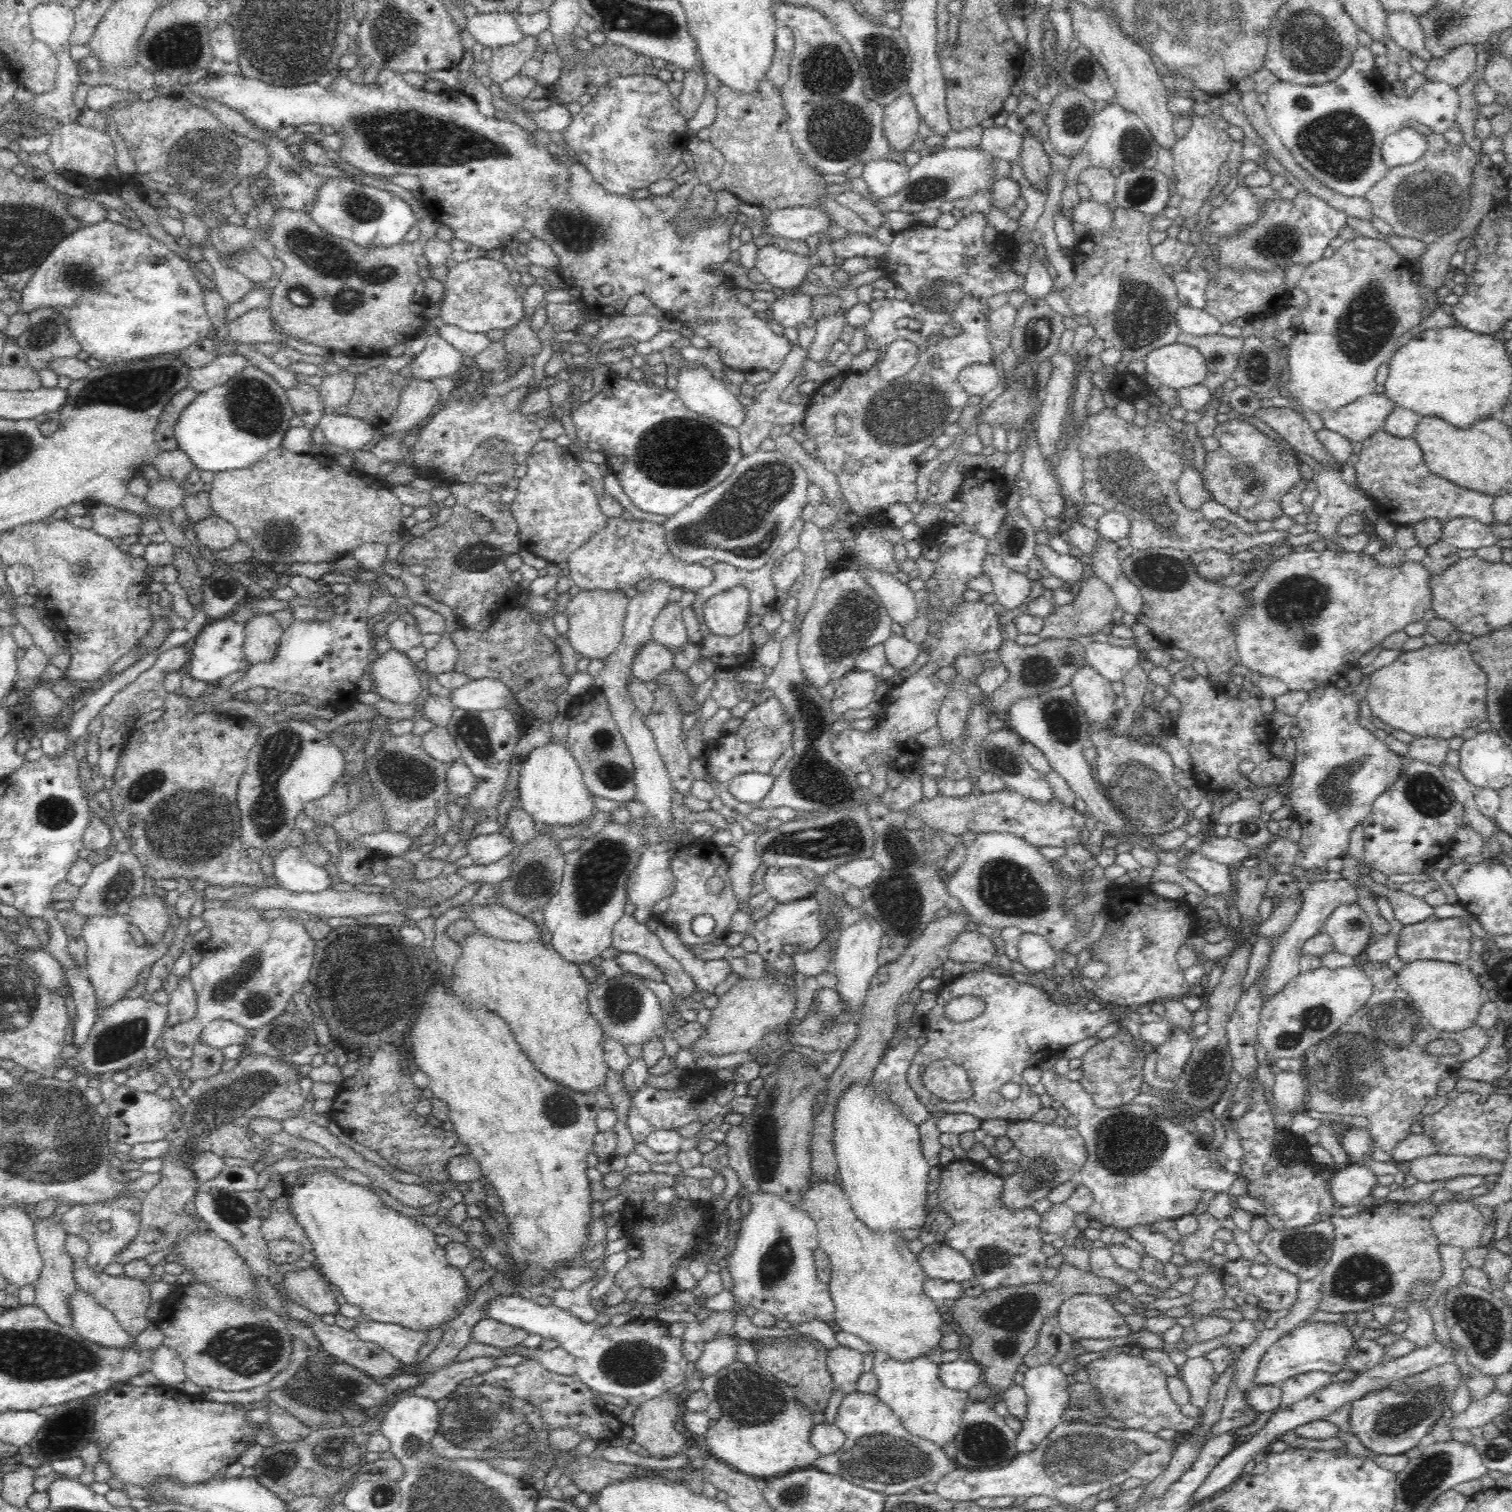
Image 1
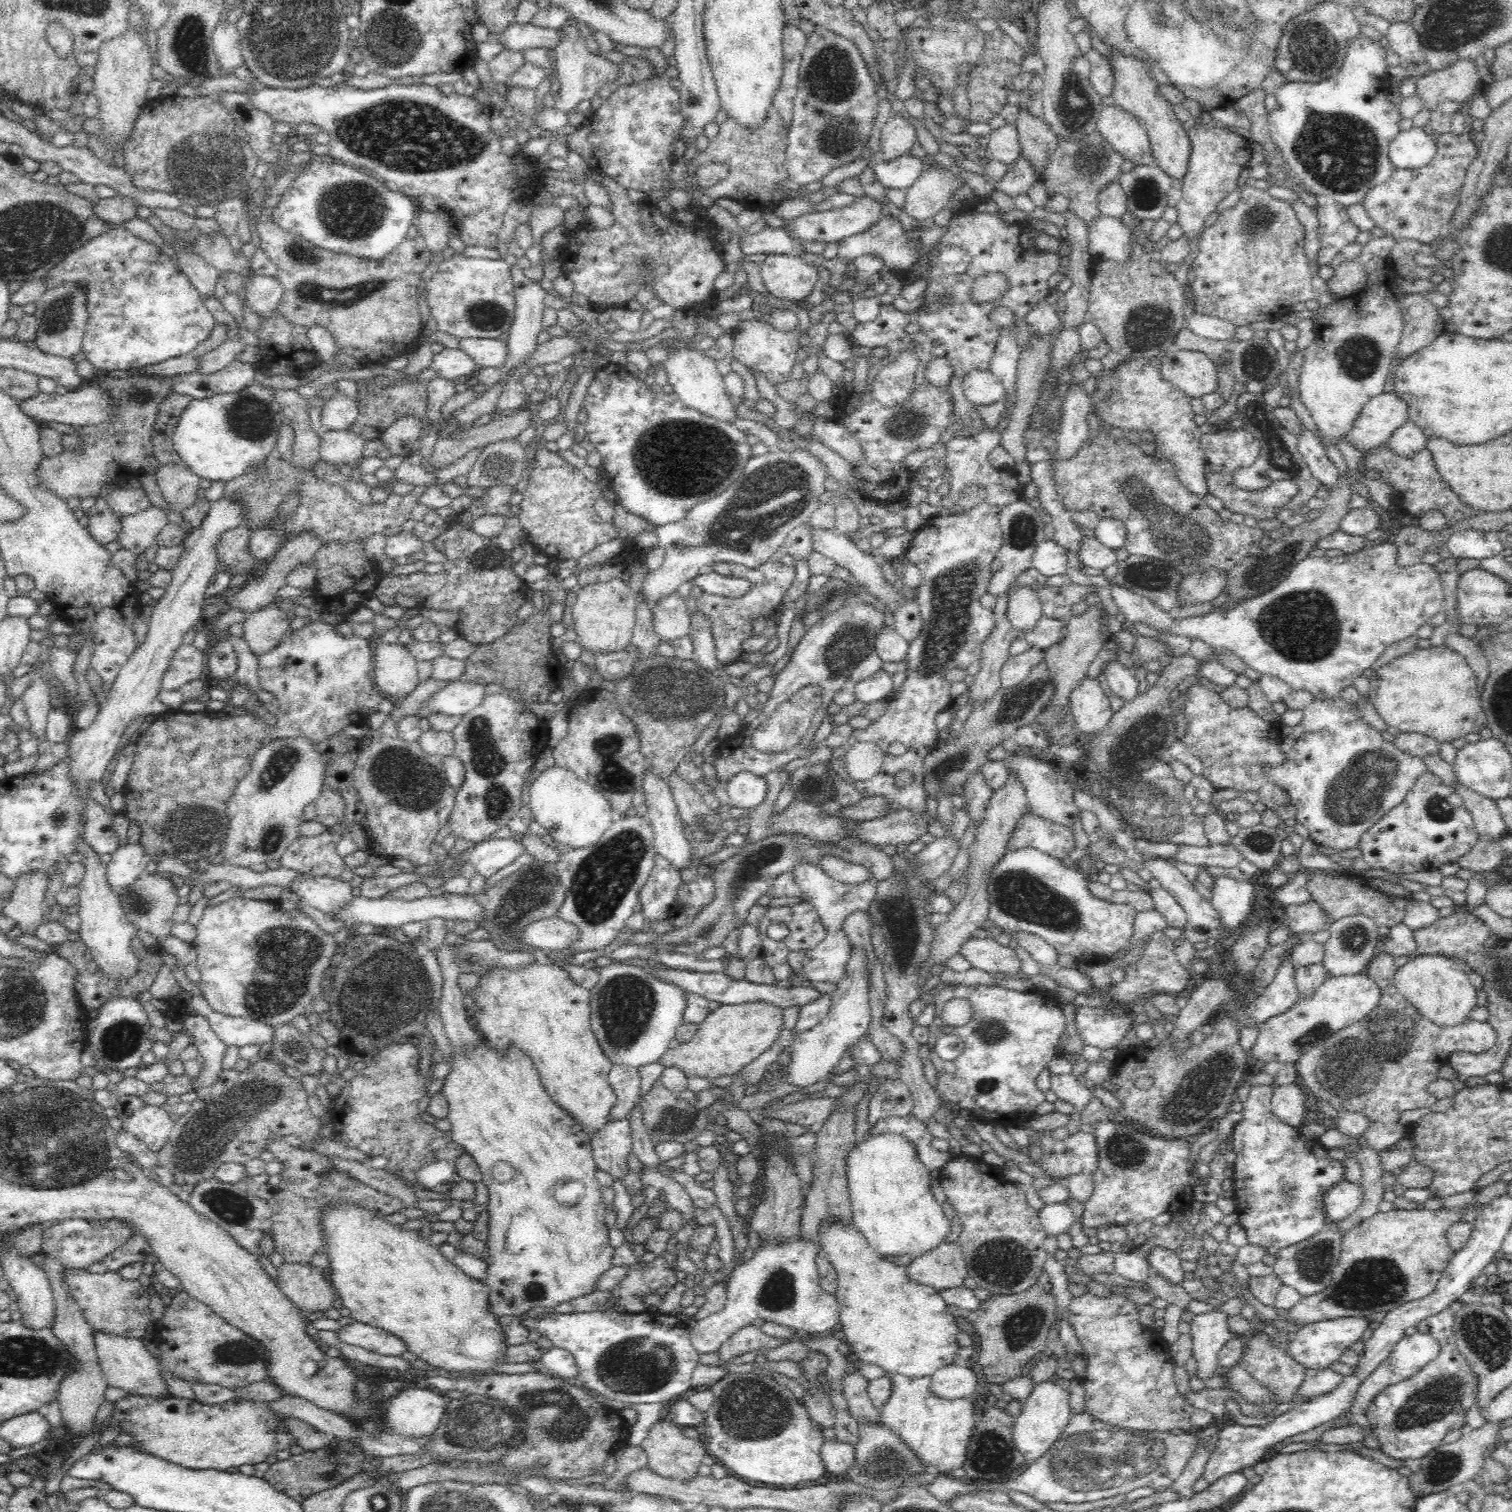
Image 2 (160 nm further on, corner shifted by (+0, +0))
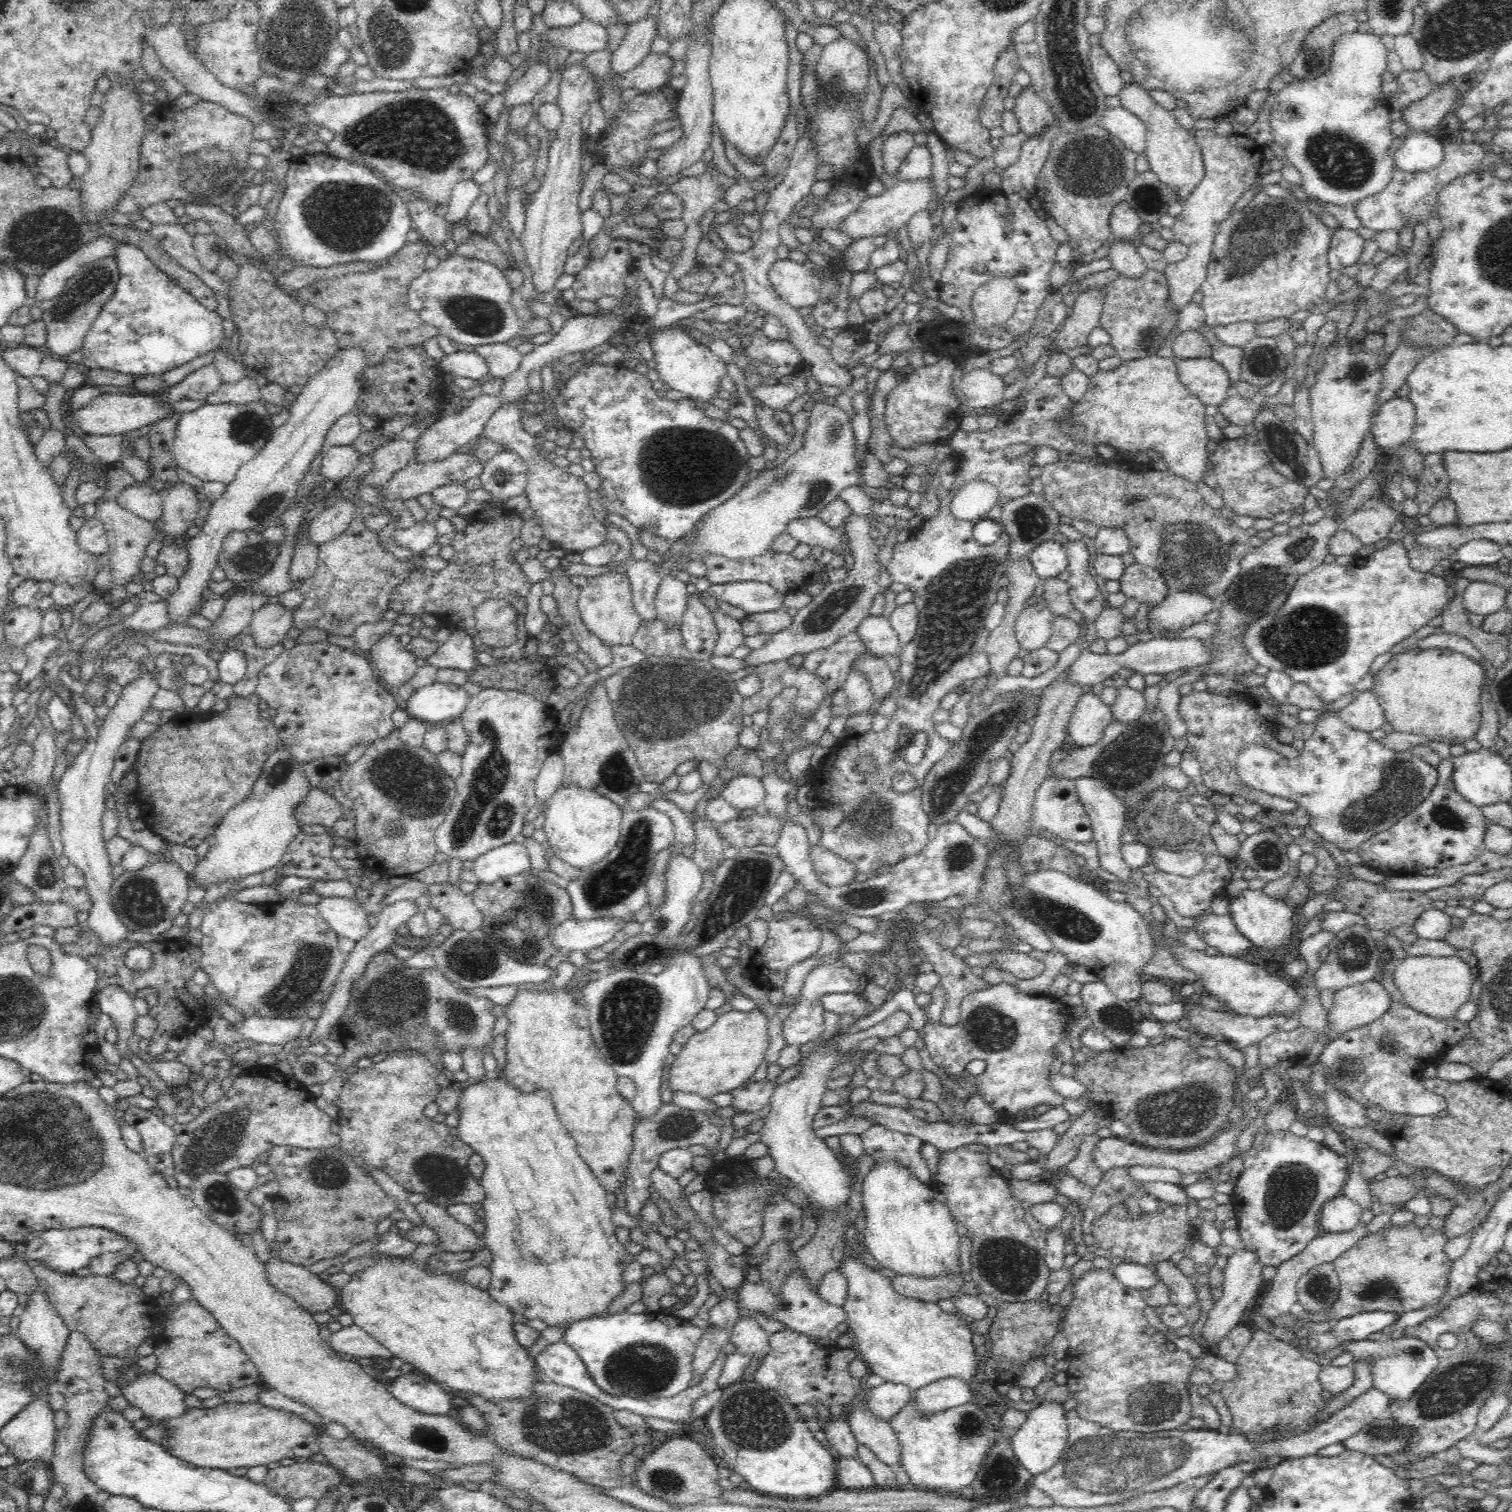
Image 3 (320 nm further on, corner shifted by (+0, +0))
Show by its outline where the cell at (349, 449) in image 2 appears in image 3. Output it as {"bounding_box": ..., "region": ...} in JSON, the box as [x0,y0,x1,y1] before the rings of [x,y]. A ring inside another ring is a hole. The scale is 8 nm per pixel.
{"bounding_box":[320,446,362,482],"region":[[[328,446],[322,462],[320,462],[321,477],[324,482],[346,480],[350,473],[362,461],[353,446]]]}

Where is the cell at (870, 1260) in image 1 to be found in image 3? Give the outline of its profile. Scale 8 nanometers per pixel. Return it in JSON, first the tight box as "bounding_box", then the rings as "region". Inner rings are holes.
{"bounding_box":[839,1257,980,1392],"region":[[[858,1257],[842,1261],[839,1271],[844,1273],[848,1281],[848,1296],[843,1309],[847,1314],[847,1328],[850,1328],[852,1336],[856,1338],[853,1347],[872,1374],[887,1382],[902,1384],[912,1392],[944,1378],[958,1378],[968,1385],[975,1380],[979,1373],[980,1357],[975,1354],[973,1333],[955,1314],[942,1311],[937,1303],[932,1301],[916,1301],[898,1295],[892,1289],[888,1277],[874,1273],[874,1269],[867,1268]]]}

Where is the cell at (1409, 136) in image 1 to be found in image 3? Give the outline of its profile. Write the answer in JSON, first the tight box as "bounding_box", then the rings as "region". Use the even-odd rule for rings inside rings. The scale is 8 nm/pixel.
{"bounding_box":[1394,132,1444,173],"region":[[[1410,132],[1410,136],[1402,139],[1394,148],[1395,150],[1395,166],[1407,173],[1421,173],[1440,166],[1444,158],[1444,145],[1434,134],[1414,133]]]}

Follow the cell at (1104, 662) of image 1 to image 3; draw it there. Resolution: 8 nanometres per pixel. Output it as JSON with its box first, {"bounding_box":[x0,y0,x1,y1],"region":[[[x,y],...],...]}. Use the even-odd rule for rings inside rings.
{"bounding_box":[1111,686,1145,723],"region":[[[1124,686],[1118,688],[1118,696],[1111,706],[1112,720],[1118,723],[1138,723],[1145,713],[1145,699],[1143,692]]]}

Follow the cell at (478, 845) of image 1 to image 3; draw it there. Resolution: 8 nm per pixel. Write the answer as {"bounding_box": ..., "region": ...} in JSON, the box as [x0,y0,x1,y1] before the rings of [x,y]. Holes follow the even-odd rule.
{"bounding_box":[474,843,531,884],"region":[[[510,843],[483,854],[474,862],[474,874],[482,884],[494,884],[508,876],[531,872],[531,864],[524,845]]]}

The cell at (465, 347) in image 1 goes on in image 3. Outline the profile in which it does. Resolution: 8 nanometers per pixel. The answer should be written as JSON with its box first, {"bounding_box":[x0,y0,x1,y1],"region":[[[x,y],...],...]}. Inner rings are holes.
{"bounding_box":[475,343,523,380],"region":[[[515,343],[477,346],[475,352],[485,358],[489,366],[489,377],[506,380],[520,366],[523,355],[516,349]]]}

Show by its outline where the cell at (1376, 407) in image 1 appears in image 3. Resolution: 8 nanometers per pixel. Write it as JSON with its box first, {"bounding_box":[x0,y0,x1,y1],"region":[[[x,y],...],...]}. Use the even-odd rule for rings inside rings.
{"bounding_box":[1371,398,1416,449],"region":[[[1396,398],[1375,410],[1371,420],[1372,437],[1376,445],[1385,449],[1397,449],[1408,444],[1414,432],[1416,410],[1409,399]]]}

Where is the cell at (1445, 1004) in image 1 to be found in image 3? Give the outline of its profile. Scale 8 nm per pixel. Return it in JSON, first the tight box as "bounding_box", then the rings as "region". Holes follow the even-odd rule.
{"bounding_box":[1392,955,1474,1019],"region":[[[1407,955],[1403,960],[1398,960],[1398,964],[1394,966],[1392,980],[1395,988],[1403,995],[1406,1005],[1432,1019],[1444,1019],[1454,1017],[1456,1011],[1469,1001],[1474,982],[1470,970],[1471,966],[1456,956],[1436,958]]]}

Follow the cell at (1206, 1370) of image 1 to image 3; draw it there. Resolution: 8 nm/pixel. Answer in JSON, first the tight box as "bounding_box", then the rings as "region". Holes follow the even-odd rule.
{"bounding_box":[1200,1248,1263,1346],"region":[[[1244,1248],[1236,1250],[1235,1253],[1229,1256],[1224,1269],[1223,1295],[1207,1312],[1208,1318],[1201,1329],[1200,1339],[1205,1346],[1216,1346],[1217,1343],[1224,1338],[1224,1334],[1230,1332],[1230,1328],[1242,1324],[1240,1318],[1244,1314],[1244,1310],[1250,1308],[1248,1304],[1250,1304],[1252,1300],[1255,1300],[1257,1294],[1260,1294],[1262,1268],[1263,1266],[1260,1264],[1257,1256]]]}

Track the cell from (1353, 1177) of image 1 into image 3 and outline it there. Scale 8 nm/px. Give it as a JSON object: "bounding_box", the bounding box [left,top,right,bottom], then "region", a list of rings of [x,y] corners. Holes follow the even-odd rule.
{"bounding_box":[1319,1194,1361,1234],"region":[[[1340,1194],[1329,1200],[1319,1218],[1320,1234],[1349,1233],[1360,1223],[1361,1209],[1358,1203]]]}

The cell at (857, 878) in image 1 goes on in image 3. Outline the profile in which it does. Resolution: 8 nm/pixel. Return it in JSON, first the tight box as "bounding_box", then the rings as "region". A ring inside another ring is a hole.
{"bounding_box":[809,843,857,888],"region":[[[820,843],[809,848],[809,857],[816,878],[829,888],[846,886],[852,883],[857,875],[854,865]]]}

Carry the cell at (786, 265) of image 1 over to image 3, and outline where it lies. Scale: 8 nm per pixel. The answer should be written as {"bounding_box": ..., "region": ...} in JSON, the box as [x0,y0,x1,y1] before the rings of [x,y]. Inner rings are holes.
{"bounding_box":[769,260,821,309],"region":[[[777,260],[770,269],[769,281],[777,295],[795,309],[812,308],[821,300],[820,279],[802,263]]]}

